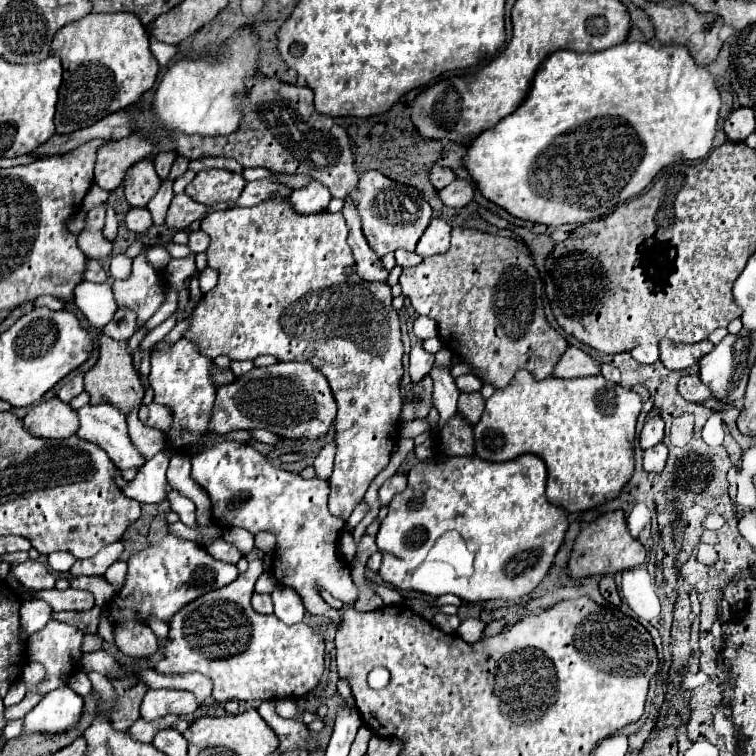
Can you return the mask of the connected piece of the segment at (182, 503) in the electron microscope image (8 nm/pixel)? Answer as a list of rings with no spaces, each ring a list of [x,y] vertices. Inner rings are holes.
[[[171,491],[171,493],[167,493],[167,495],[169,495],[171,509],[173,509],[175,513],[179,513],[181,523],[185,523],[187,527],[193,527],[193,525],[195,525],[195,505],[193,505],[187,497],[183,497],[181,493],[177,493],[177,491]]]

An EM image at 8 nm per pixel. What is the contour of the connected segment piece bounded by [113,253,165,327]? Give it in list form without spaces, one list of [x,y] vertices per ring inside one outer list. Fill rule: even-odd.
[[[145,253],[133,259],[133,273],[127,281],[113,283],[113,295],[119,307],[127,307],[137,315],[137,327],[145,325],[165,299],[157,271],[147,261]]]

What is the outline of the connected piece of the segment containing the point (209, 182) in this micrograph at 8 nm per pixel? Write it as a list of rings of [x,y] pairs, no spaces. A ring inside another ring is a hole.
[[[209,169],[199,171],[195,179],[185,187],[185,193],[203,205],[213,205],[221,201],[235,201],[245,187],[245,179],[233,171]]]

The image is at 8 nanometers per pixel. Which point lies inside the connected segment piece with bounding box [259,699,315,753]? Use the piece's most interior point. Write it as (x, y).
(292, 733)

